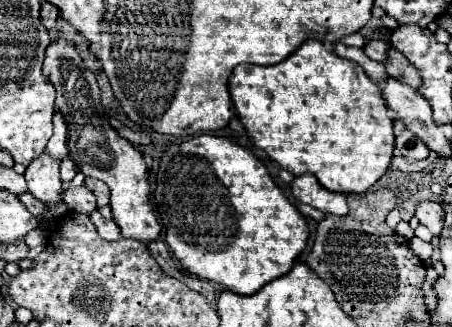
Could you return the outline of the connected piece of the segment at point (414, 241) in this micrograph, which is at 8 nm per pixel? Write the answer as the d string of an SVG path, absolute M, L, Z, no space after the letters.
M416 236L410 239L409 245L415 255L418 256L422 261L429 259L433 254L433 245L429 242L421 240Z

